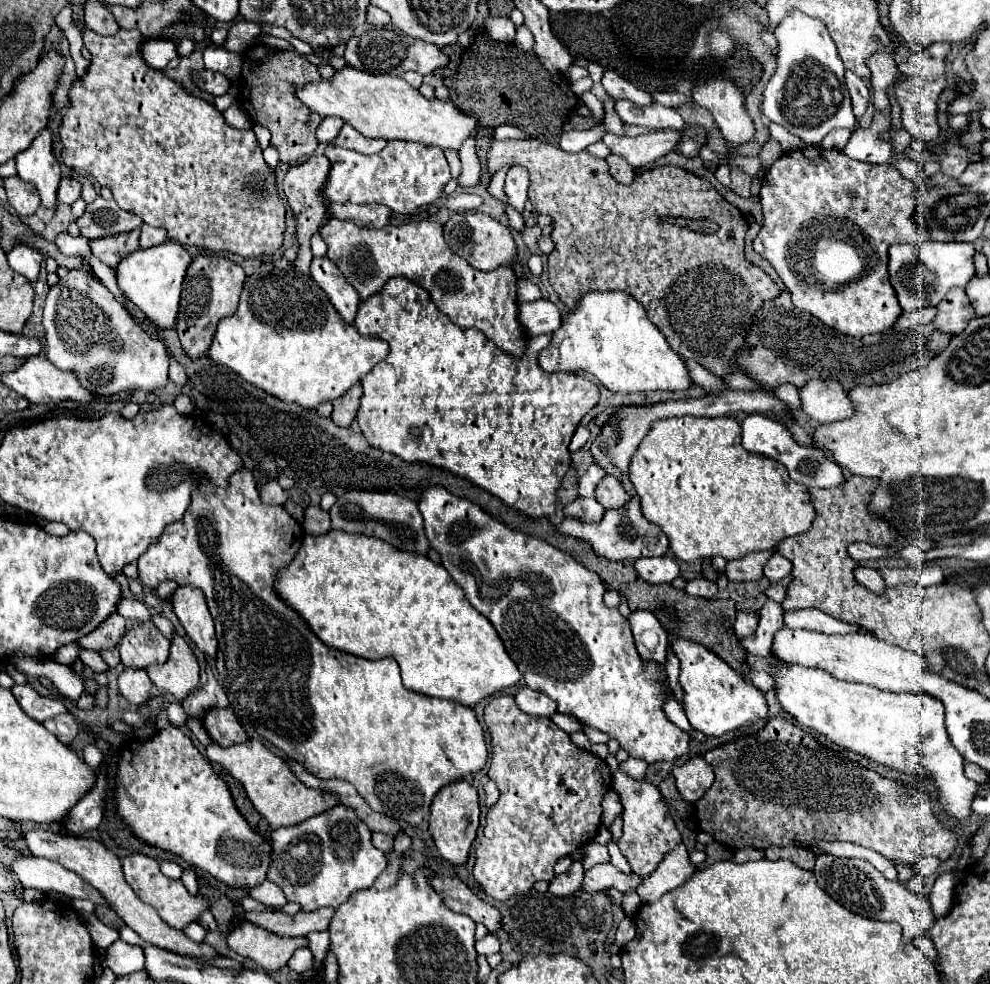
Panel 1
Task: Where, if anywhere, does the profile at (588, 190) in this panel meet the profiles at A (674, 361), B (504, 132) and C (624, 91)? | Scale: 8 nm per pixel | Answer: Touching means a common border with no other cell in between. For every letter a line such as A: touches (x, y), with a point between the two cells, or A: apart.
A: touches (643, 308)
B: touches (512, 138)
C: apart

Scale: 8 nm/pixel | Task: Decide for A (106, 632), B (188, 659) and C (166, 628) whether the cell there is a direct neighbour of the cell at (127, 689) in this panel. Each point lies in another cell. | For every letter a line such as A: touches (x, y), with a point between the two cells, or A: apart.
A: apart
B: touches (149, 676)
C: apart

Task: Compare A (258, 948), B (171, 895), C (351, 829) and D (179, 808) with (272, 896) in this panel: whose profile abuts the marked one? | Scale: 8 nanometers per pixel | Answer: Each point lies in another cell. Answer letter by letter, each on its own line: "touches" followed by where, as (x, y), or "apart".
A: apart
B: apart
C: touches (280, 888)
D: touches (258, 884)

